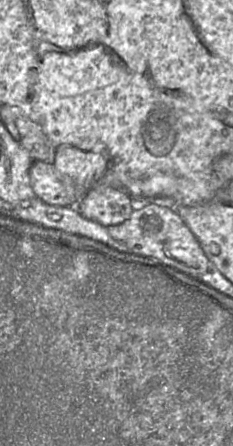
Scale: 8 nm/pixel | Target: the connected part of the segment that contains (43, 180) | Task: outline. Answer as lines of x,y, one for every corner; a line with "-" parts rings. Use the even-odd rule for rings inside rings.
34,162
29,178
35,195
49,205
76,205
85,194
68,177
58,172
51,162

